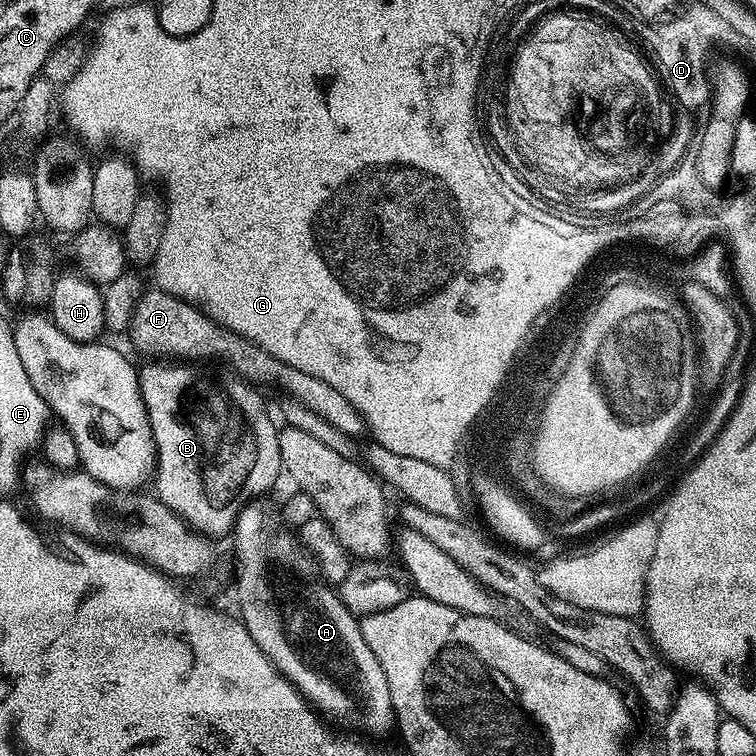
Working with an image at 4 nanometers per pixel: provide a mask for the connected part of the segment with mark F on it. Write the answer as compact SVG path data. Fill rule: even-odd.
M157 288L143 291L130 317L128 335L137 352L150 360L172 362L202 362L226 356L227 362L238 372L237 375L256 388L270 386L284 391L291 399L298 400L307 409L316 411L316 377L305 374L294 366L274 358L250 339L234 334L212 319L193 304L177 299Z

